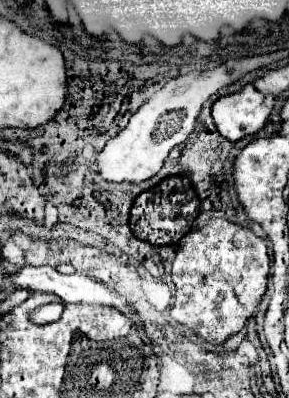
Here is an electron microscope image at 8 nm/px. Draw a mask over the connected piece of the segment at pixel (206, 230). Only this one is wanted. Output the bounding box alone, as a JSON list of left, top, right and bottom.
[170,220,270,346]

